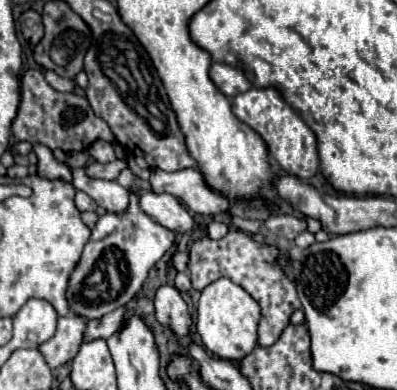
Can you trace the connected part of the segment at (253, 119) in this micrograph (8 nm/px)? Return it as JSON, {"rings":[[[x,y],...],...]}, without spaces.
{"rings":[[[251,88],[233,98],[233,114],[263,136],[269,146],[269,154],[279,162],[279,166],[297,178],[311,178],[319,168],[317,156],[317,136],[307,128],[307,124],[283,102],[275,88],[257,90]]]}

